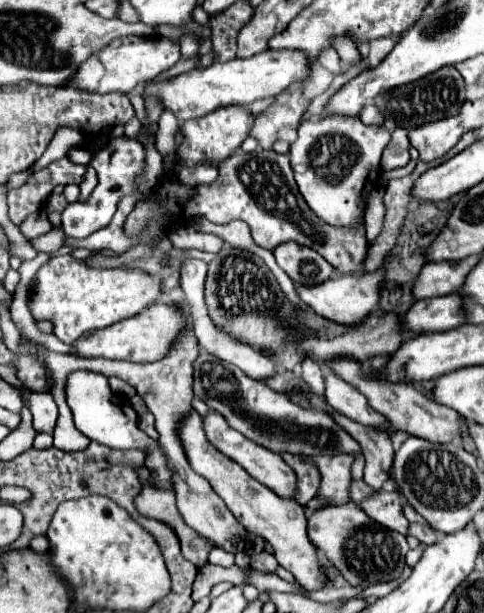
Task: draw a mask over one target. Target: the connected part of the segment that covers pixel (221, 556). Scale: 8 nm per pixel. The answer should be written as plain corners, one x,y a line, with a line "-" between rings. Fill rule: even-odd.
212,547
210,553
208,553
208,563
230,567
230,565
234,565
234,555
224,551
224,549
220,549
220,547

